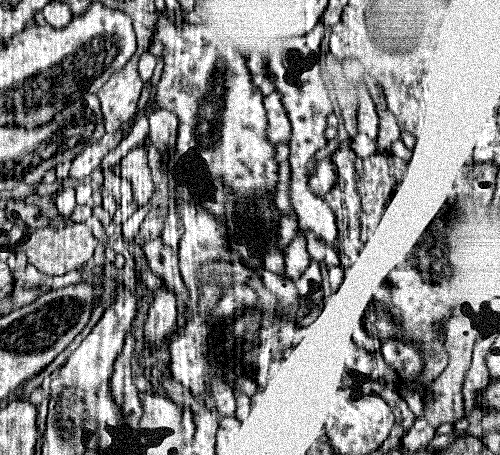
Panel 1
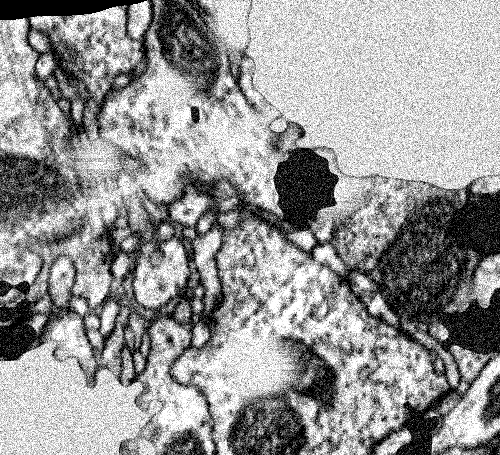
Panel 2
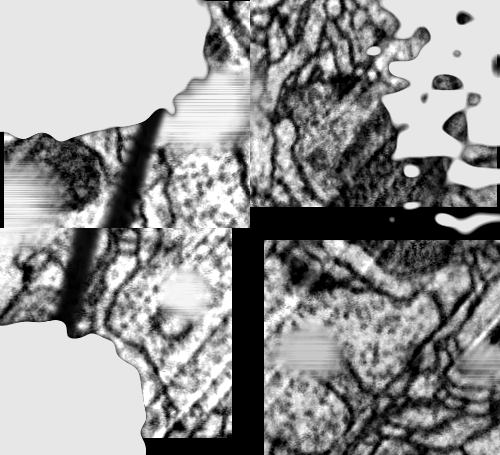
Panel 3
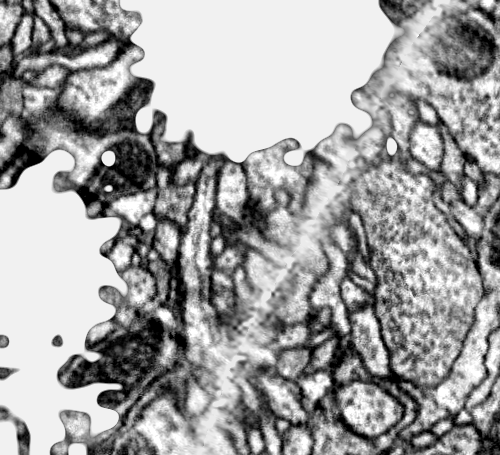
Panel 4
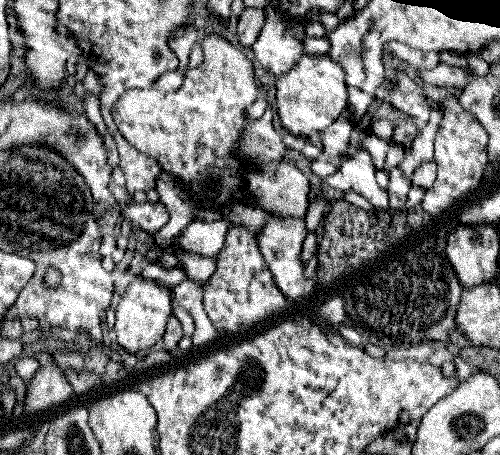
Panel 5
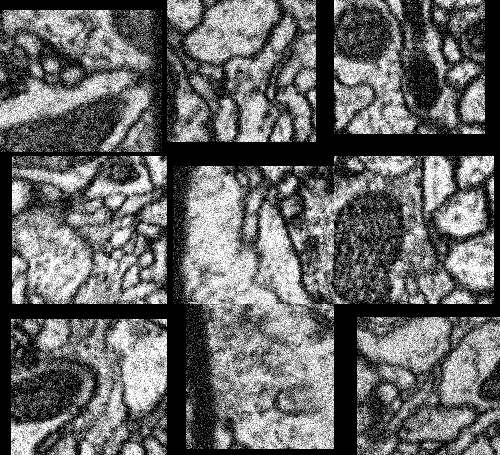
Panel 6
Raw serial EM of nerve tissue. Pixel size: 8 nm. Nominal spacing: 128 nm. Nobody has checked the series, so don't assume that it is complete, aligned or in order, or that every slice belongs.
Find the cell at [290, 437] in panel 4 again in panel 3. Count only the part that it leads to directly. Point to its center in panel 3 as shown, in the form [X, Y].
[209, 428]

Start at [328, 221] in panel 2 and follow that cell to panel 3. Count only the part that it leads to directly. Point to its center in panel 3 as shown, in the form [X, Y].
[280, 195]

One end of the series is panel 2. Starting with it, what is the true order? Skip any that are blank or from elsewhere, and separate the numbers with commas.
2, 5, 3, 6, 1, 4

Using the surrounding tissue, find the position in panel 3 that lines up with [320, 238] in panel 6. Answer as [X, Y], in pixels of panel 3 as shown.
[330, 151]

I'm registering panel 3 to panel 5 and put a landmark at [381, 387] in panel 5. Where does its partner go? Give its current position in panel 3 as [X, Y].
[407, 317]

